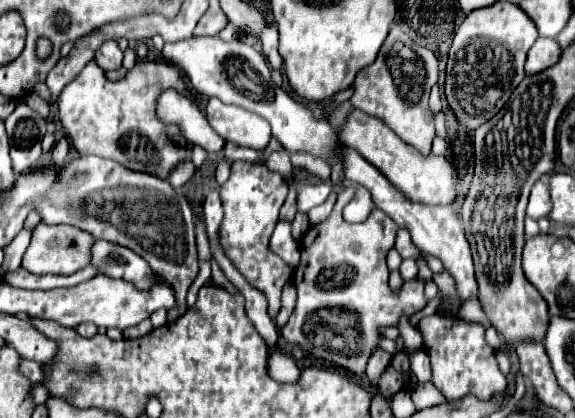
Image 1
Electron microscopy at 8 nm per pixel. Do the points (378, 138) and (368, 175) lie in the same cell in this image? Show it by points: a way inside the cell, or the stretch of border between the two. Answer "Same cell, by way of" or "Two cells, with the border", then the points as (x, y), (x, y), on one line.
Two cells, with the border (344, 146), (349, 146), (357, 151), (365, 161), (374, 165), (388, 179), (388, 184), (391, 184), (392, 188), (399, 189), (408, 200), (416, 202)

